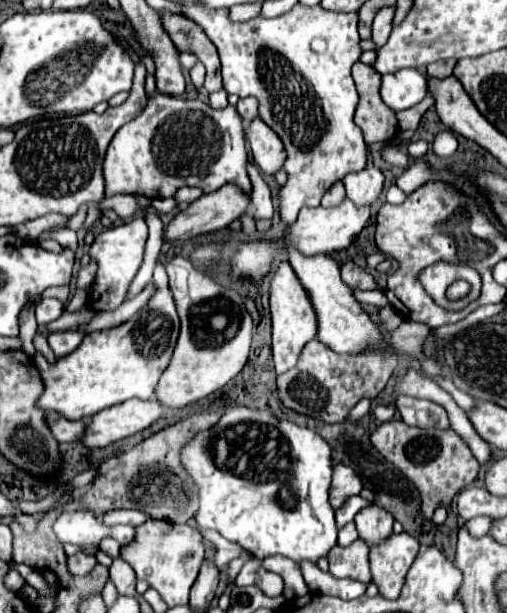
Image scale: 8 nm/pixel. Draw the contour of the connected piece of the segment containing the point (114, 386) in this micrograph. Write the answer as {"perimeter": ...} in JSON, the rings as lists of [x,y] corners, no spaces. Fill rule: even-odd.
{"perimeter":[[[156,262],[154,268],[154,282],[158,284],[158,290],[150,298],[148,306],[126,320],[120,328],[84,336],[82,344],[72,354],[58,358],[54,366],[50,366],[40,352],[34,354],[36,368],[44,380],[44,394],[38,400],[42,410],[60,412],[68,420],[82,420],[92,418],[100,410],[116,406],[128,398],[154,396],[160,374],[172,358],[180,328],[176,304],[168,290],[168,276],[160,262]]]}

